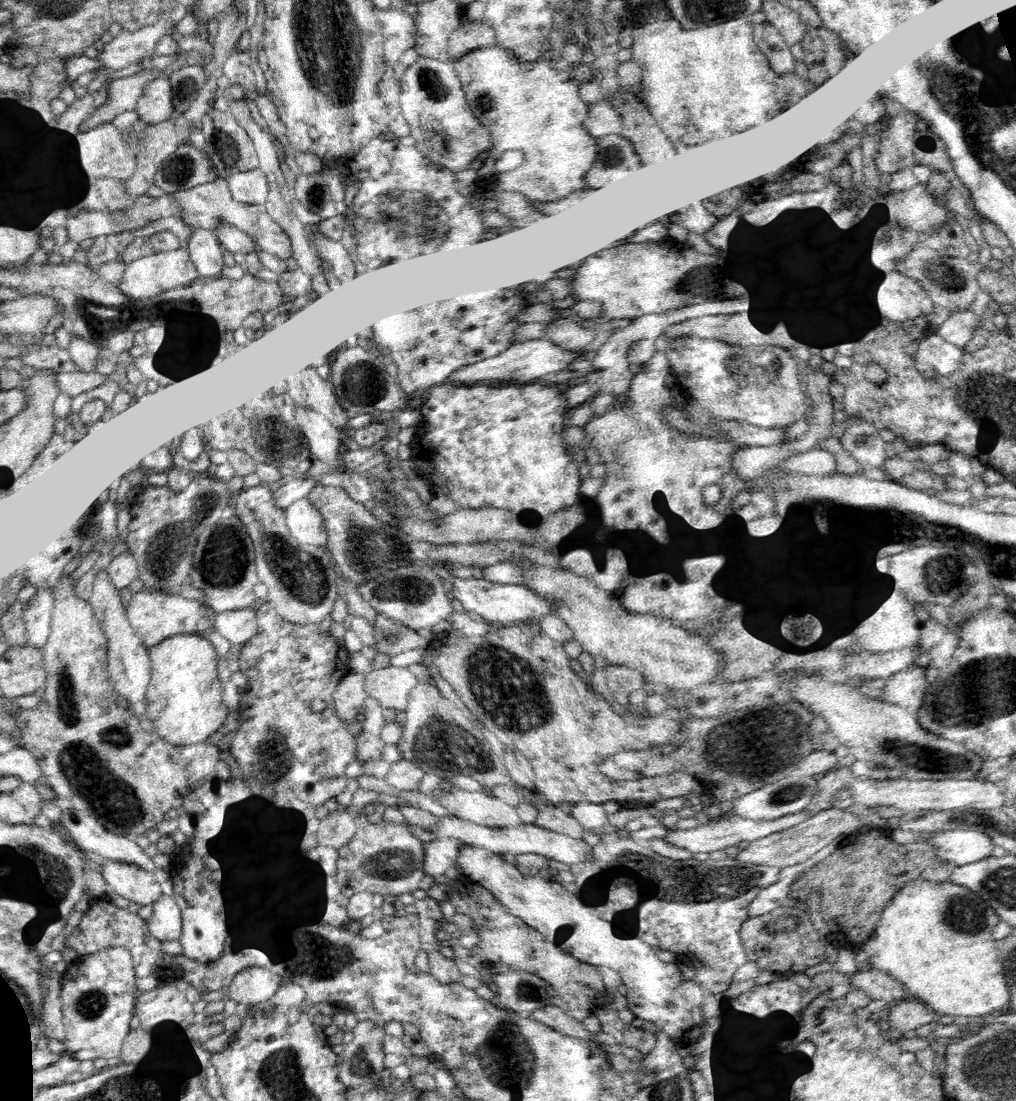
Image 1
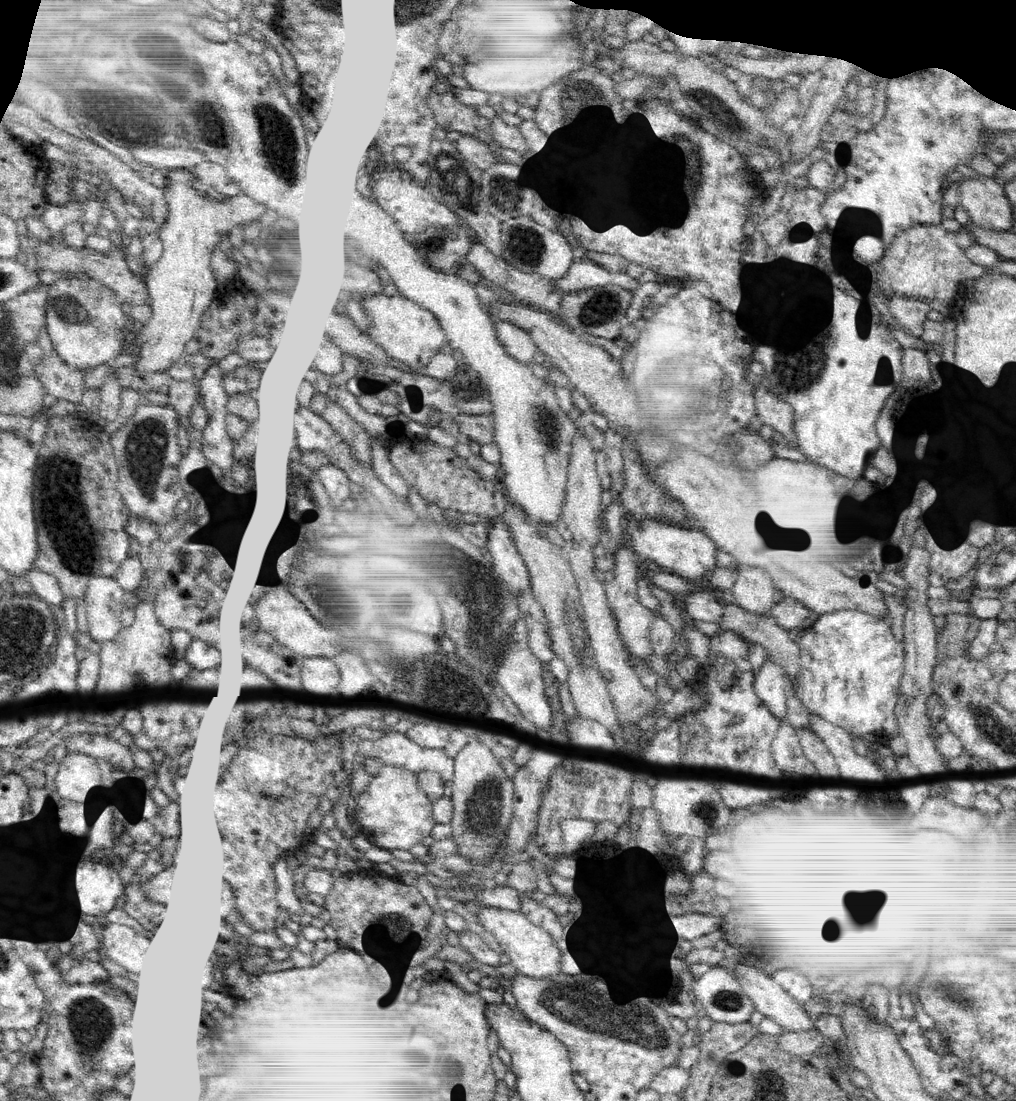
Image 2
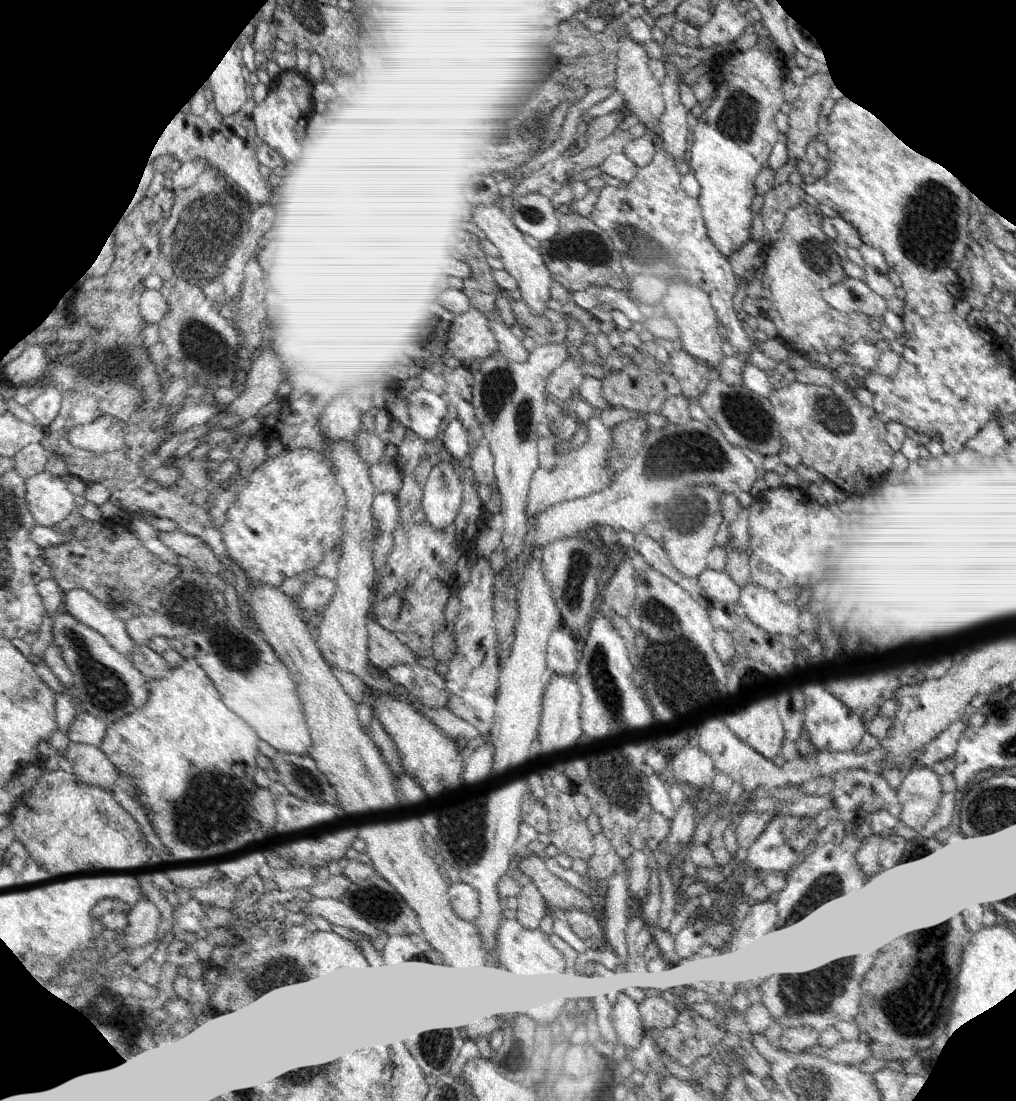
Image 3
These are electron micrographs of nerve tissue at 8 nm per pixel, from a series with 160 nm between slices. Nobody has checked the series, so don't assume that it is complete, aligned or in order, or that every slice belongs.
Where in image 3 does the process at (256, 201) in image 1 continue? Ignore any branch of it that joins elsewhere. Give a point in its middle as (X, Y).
(333, 910)

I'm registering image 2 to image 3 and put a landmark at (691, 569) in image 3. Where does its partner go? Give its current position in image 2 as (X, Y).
(469, 744)

